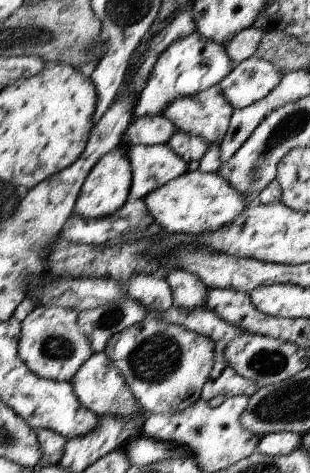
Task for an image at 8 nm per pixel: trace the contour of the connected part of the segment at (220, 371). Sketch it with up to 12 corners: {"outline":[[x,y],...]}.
{"outline":[[216,343],[211,377],[201,399],[250,398],[259,387],[240,376],[223,355]]}

